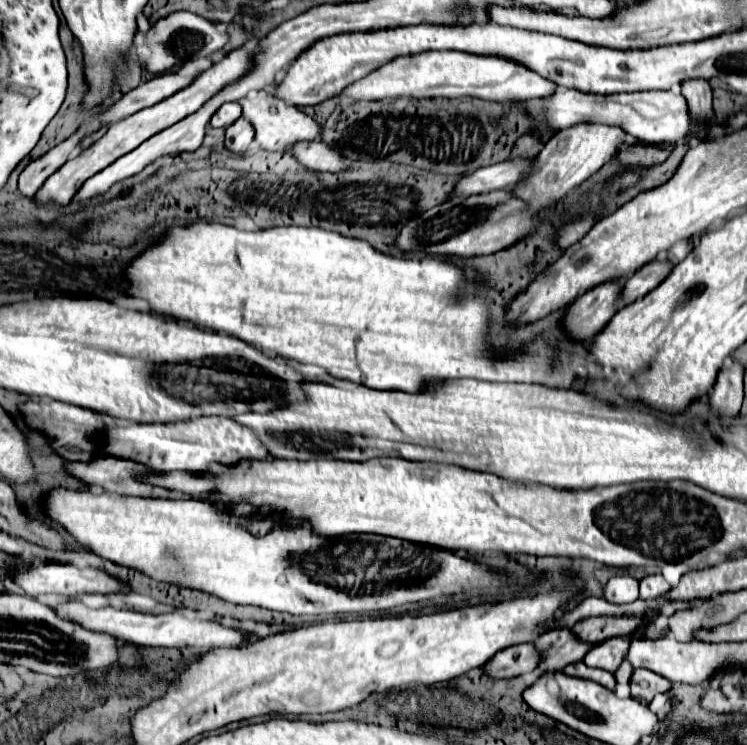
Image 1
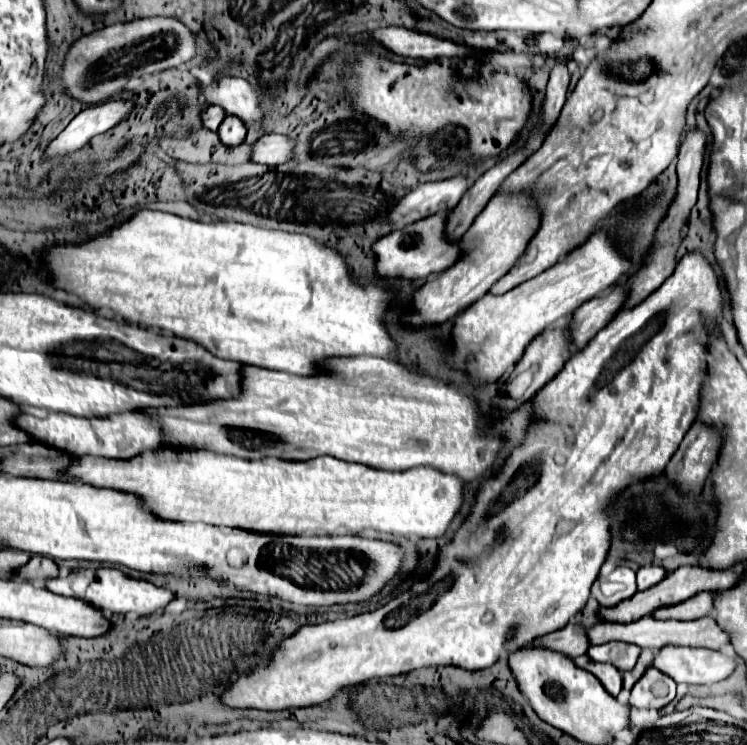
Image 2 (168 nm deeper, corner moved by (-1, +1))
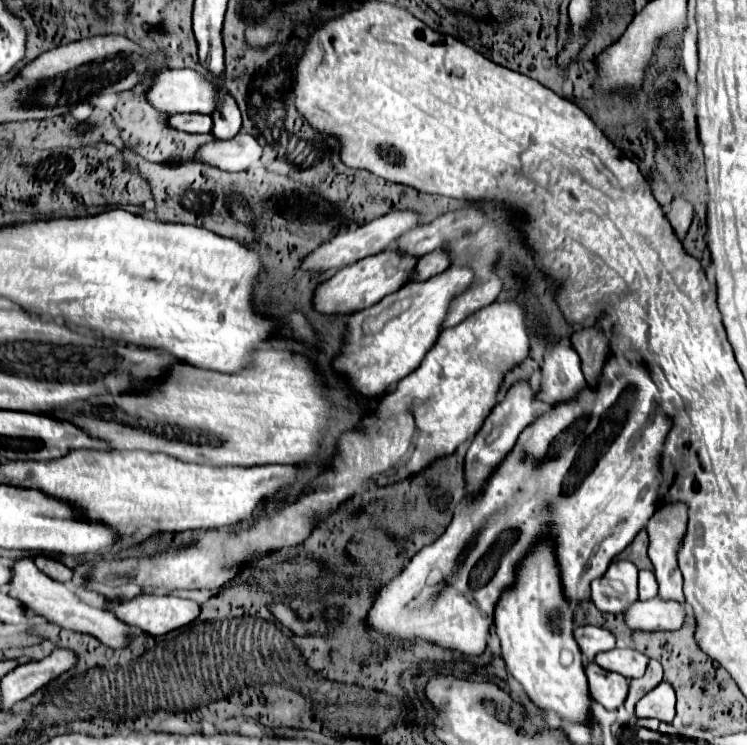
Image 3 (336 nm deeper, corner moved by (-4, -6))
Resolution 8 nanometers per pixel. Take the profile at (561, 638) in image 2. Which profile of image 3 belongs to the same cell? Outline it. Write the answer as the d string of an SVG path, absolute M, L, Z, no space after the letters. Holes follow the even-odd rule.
M584 625L574 629L574 639L580 645L582 657L584 661L592 661L596 653L600 651L610 651L616 643L614 635L602 627L594 627L594 625Z

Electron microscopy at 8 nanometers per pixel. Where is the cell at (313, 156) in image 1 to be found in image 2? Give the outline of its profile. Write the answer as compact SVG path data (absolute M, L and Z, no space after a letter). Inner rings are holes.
M281 134L261 136L253 150L253 162L259 164L285 164L295 154L295 140Z

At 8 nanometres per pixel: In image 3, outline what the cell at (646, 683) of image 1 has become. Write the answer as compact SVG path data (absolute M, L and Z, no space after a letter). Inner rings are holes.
M660 683L640 699L636 705L636 717L652 717L664 723L672 723L674 719L674 705L676 705L676 695L674 689L668 683Z

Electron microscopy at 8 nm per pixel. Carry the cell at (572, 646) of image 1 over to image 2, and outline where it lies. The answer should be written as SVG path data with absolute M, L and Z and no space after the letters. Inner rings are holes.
M645 616L637 622L629 622L629 624L619 624L619 622L599 622L593 628L587 630L587 638L589 644L605 644L611 640L621 640L621 642L631 642L637 644L641 648L663 648L665 644L677 644L677 646L701 646L701 648L715 648L719 650L725 644L731 644L731 636L729 632L725 632L717 620L713 616L709 618L699 618L699 620L691 620L691 622L679 622L679 620L655 620L653 616Z

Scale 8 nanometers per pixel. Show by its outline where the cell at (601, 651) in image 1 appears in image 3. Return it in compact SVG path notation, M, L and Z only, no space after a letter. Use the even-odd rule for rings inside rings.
M610 649L610 651L598 653L594 661L606 671L614 671L624 675L626 679L634 679L644 675L650 659L644 653L634 649Z

